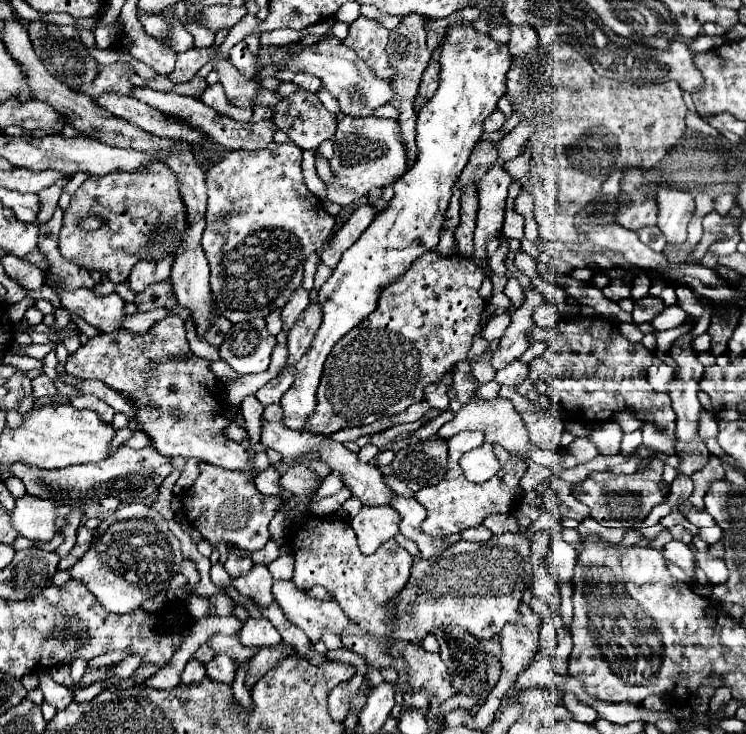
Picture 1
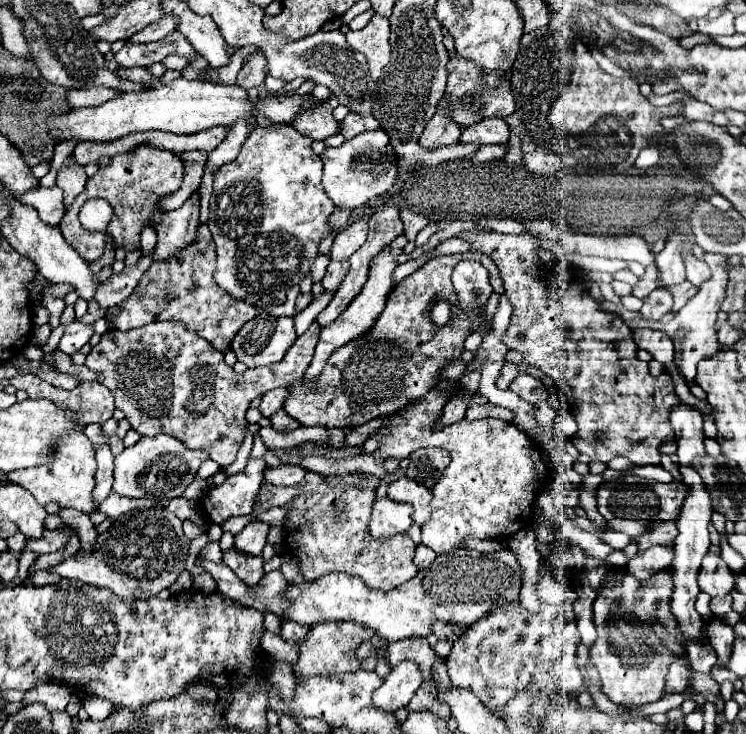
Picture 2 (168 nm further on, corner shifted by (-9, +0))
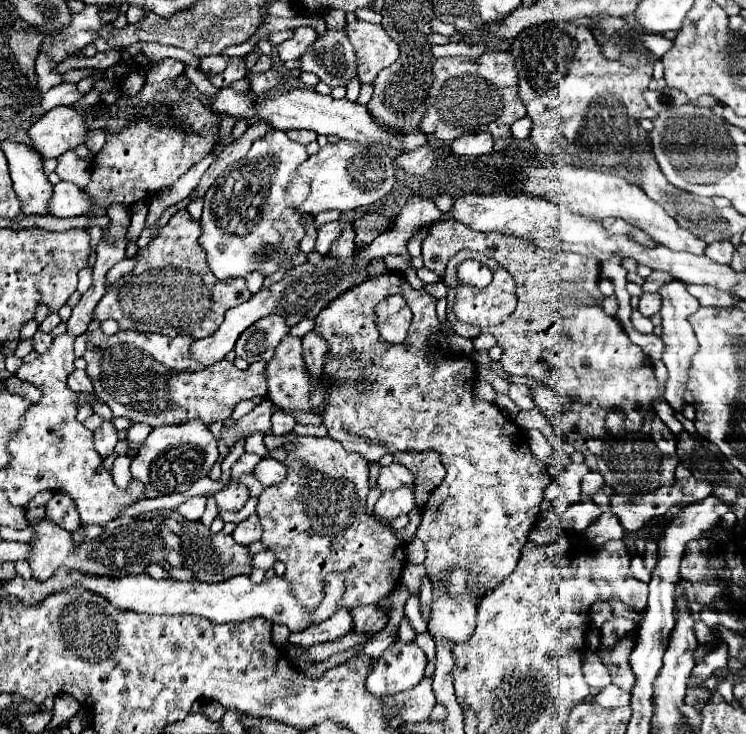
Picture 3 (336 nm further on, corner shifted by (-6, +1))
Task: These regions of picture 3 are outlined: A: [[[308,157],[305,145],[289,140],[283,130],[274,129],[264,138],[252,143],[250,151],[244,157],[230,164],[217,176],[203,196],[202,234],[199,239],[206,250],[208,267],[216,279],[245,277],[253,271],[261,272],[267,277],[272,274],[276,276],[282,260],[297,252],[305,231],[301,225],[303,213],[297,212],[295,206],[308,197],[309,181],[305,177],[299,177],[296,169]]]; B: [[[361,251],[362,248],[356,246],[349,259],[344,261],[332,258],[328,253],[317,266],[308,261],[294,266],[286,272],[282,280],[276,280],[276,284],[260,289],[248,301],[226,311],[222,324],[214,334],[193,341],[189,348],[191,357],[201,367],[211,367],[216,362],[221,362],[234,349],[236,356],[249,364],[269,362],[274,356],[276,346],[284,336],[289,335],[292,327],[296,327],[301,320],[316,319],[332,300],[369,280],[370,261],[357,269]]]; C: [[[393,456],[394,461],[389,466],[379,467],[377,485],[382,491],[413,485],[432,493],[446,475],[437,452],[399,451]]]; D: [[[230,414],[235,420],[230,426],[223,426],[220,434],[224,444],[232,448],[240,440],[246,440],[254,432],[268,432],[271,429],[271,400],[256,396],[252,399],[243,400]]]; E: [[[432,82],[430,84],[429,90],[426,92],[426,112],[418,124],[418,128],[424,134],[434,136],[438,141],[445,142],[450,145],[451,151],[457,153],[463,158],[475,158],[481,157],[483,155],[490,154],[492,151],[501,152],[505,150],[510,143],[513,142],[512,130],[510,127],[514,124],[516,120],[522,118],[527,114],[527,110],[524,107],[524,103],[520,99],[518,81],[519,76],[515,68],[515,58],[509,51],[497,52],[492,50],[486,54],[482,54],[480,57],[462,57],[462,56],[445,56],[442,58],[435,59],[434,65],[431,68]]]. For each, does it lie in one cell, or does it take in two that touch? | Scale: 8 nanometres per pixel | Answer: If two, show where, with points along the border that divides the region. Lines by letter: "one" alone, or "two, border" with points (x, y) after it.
A: one
B: two, border (291, 328), (279, 314), (265, 315), (254, 321), (237, 338), (234, 348)
C: two, border (393, 462), (401, 463), (411, 473), (415, 485)
D: two, border (263, 398), (248, 413), (235, 421)
E: two, border (449, 144), (466, 133), (485, 131), (492, 139), (493, 150)

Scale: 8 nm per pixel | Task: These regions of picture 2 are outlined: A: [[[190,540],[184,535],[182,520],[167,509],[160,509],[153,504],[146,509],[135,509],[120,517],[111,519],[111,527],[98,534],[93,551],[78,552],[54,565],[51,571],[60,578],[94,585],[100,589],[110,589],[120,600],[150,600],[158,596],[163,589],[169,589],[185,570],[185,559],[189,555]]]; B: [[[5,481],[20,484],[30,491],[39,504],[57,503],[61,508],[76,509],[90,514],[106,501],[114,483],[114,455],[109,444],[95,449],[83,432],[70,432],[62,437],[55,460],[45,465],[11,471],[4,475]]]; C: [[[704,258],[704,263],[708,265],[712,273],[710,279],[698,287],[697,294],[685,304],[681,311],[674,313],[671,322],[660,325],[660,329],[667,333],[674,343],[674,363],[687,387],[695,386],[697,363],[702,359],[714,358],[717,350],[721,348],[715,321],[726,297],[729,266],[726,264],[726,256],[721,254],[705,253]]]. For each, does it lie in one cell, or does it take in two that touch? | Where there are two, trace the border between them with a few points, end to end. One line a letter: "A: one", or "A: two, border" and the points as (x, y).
A: one
B: two, border (96, 449), (91, 499), (97, 506)
C: one

